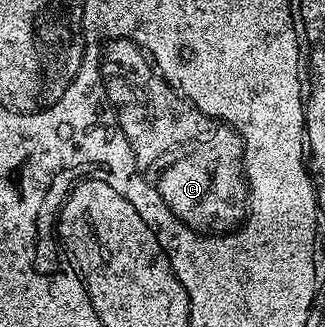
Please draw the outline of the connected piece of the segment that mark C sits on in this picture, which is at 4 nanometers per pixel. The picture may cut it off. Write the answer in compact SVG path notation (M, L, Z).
M98 35L94 67L98 70L96 82L102 87L102 99L106 99L106 111L114 115L114 127L118 127L122 139L126 139L134 175L158 195L158 203L166 207L170 219L174 219L178 227L186 227L194 239L206 239L206 243L222 243L222 239L243 235L252 217L252 184L242 127L238 127L234 119L222 119L222 115L198 107L198 99L190 99L190 95L166 75L164 61L155 57L146 43L138 43L134 35Z

